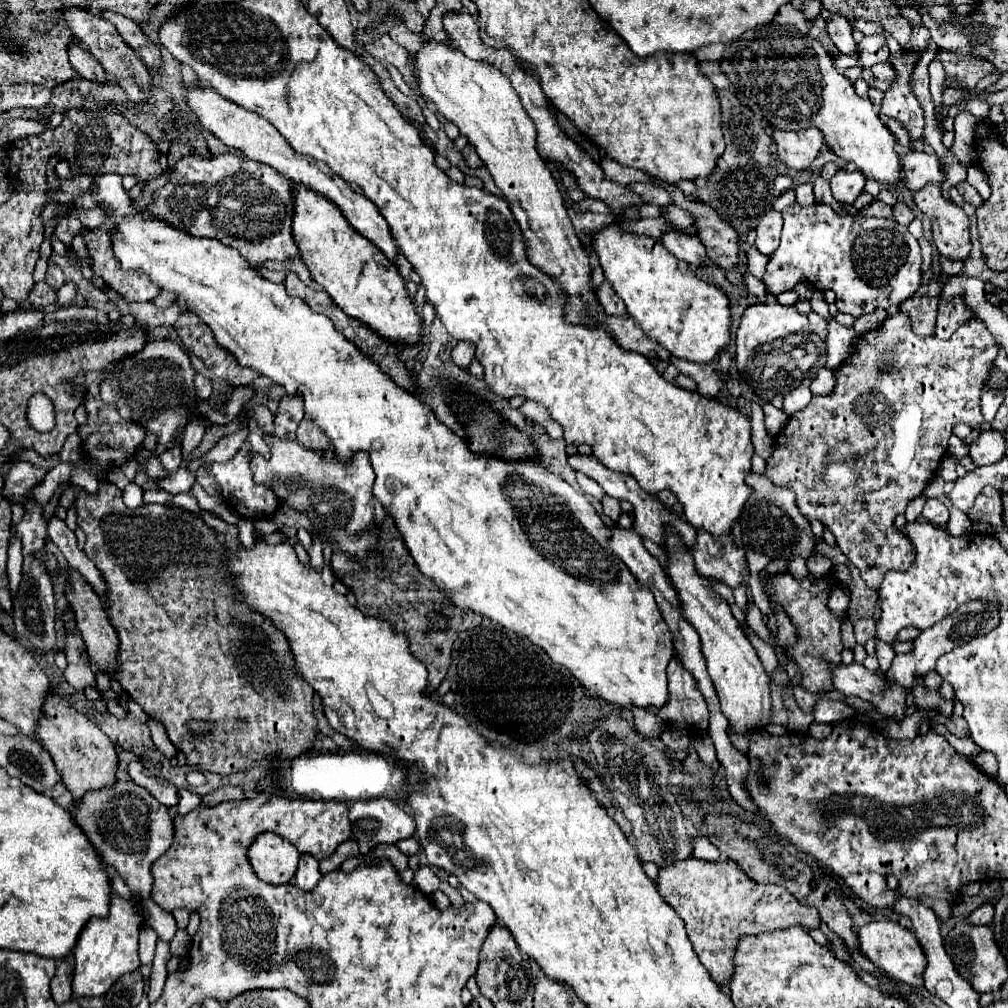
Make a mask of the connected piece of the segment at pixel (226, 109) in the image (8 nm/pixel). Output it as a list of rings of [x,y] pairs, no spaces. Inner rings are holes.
[[[199,86],[185,88],[185,90],[187,90],[187,102],[189,102],[191,110],[199,116],[199,122],[209,132],[213,132],[225,146],[243,152],[247,158],[251,158],[255,162],[271,166],[273,170],[277,170],[279,174],[289,178],[293,184],[303,184],[305,188],[331,200],[341,210],[341,214],[347,218],[347,222],[351,224],[351,228],[355,232],[359,232],[369,242],[373,242],[389,260],[395,260],[399,250],[397,250],[397,244],[389,232],[385,218],[379,214],[379,210],[375,208],[375,204],[371,200],[353,192],[345,180],[341,180],[339,176],[335,176],[331,172],[331,168],[327,168],[327,164],[323,164],[311,156],[297,154],[293,148],[289,148],[289,144],[283,140],[283,136],[277,132],[277,128],[273,124],[269,124],[267,120],[263,120],[257,114],[247,112],[245,108],[239,108],[237,104],[233,104],[229,100],[223,100],[223,96],[219,96],[215,90],[199,88]]]

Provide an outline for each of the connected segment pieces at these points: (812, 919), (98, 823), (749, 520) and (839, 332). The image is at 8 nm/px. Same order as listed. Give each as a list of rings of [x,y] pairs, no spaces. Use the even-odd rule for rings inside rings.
[[[689,858],[669,868],[661,868],[657,890],[661,898],[673,906],[673,910],[685,922],[693,950],[697,952],[701,964],[709,970],[713,982],[719,986],[727,986],[735,972],[733,956],[743,936],[783,930],[789,926],[801,926],[809,932],[821,924],[815,908],[799,904],[791,892],[783,890],[777,884],[765,886],[753,882],[733,860],[707,862]]]
[[[117,780],[113,786],[87,792],[87,798],[75,800],[69,808],[69,814],[89,838],[103,864],[115,868],[119,876],[123,876],[135,900],[145,902],[153,888],[151,866],[167,852],[173,840],[173,820],[169,810],[139,784]]]
[[[749,472],[747,476],[747,486],[753,490],[747,504],[743,504],[743,512],[739,514],[739,524],[743,532],[743,544],[745,544],[745,554],[747,554],[747,564],[751,572],[751,586],[753,586],[753,576],[759,576],[759,572],[779,556],[785,556],[791,560],[793,556],[803,556],[807,558],[811,552],[815,552],[815,536],[809,528],[807,518],[799,512],[795,504],[795,494],[787,488],[779,488],[767,480],[763,474]],[[761,556],[765,556],[763,566],[761,566]]]
[[[835,318],[829,320],[829,336],[827,336],[827,368],[839,368],[843,360],[853,352],[857,334],[853,328],[841,326]]]

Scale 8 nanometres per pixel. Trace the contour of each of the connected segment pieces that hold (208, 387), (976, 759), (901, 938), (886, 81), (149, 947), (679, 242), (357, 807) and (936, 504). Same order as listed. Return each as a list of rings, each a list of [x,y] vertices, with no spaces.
[[[195,374],[195,390],[197,390],[197,396],[201,400],[207,400],[212,394],[212,383],[209,379],[203,376],[203,374]]]
[[[981,750],[979,754],[971,756],[971,760],[973,760],[973,764],[975,764],[983,774],[987,774],[987,776],[991,776],[991,778],[997,778],[997,760],[995,760],[995,754],[991,754],[991,752],[987,752],[987,750]]]
[[[871,922],[859,930],[859,944],[861,952],[877,966],[881,968],[887,976],[905,982],[913,988],[923,986],[923,970],[927,966],[927,958],[923,948],[919,946],[915,934],[897,922]]]
[[[889,62],[875,64],[871,68],[863,68],[863,80],[871,88],[877,88],[877,90],[883,90],[885,92],[887,88],[891,88],[893,78],[895,78],[895,72],[893,72],[893,68],[891,68]]]
[[[149,926],[141,928],[139,934],[139,960],[141,964],[151,964],[153,962],[153,954],[155,954],[155,930]]]
[[[667,232],[663,238],[661,238],[663,246],[673,254],[677,256],[679,260],[691,264],[693,268],[699,268],[699,266],[705,266],[707,264],[707,254],[705,254],[705,248],[701,244],[701,240],[697,236],[687,236],[687,234],[681,234],[681,232]]]
[[[387,798],[351,804],[349,820],[351,838],[359,844],[361,854],[373,852],[379,844],[395,846],[399,840],[415,834],[411,816]]]
[[[929,498],[929,500],[925,502],[923,516],[927,518],[927,522],[933,522],[933,524],[937,524],[937,526],[941,528],[941,526],[945,526],[947,520],[949,520],[949,510],[947,510],[947,506],[945,506],[941,500]]]

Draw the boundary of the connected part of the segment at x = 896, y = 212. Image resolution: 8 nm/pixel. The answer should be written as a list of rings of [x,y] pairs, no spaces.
[[[897,202],[895,206],[893,206],[893,218],[899,222],[899,224],[911,224],[911,220],[915,218],[913,216],[913,212],[903,204],[903,202]]]

